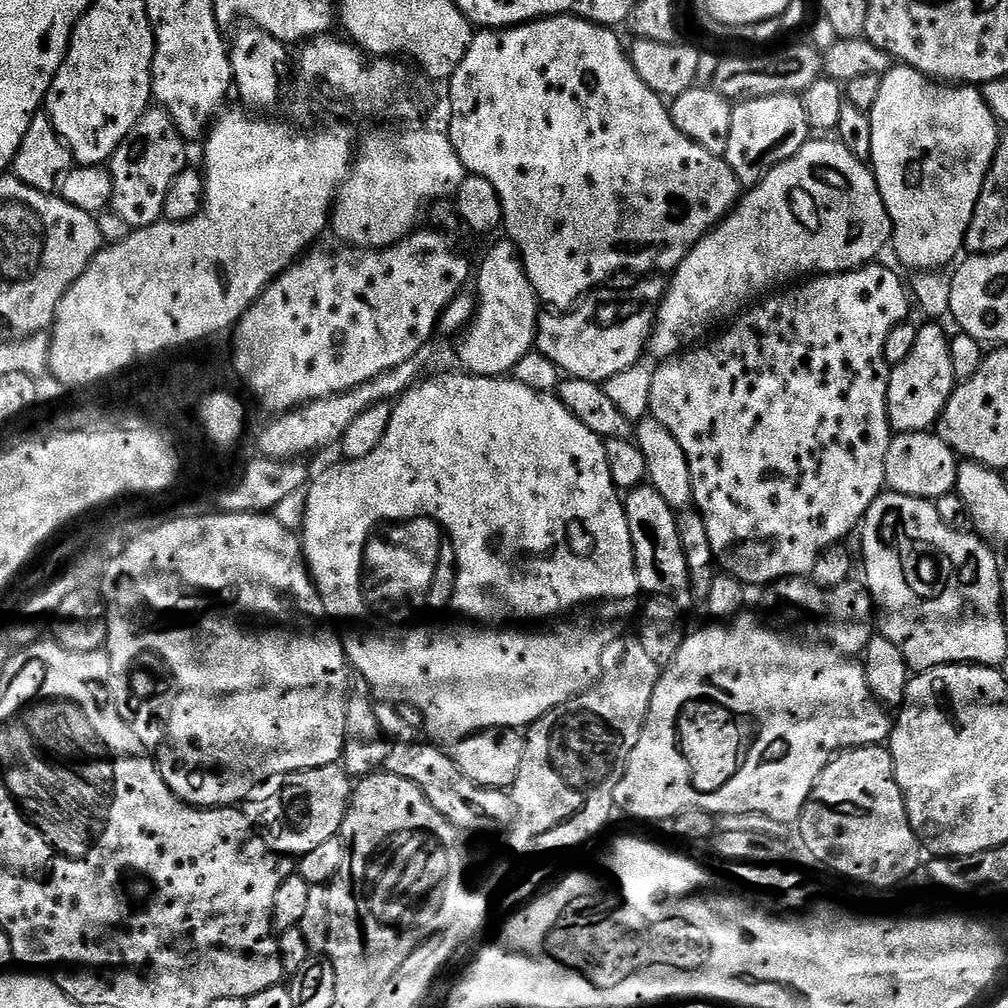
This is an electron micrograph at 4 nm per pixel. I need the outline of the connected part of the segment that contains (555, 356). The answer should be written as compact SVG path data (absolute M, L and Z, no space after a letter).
M648 278L641 286L640 292L628 296L624 301L608 302L603 305L608 311L608 318L620 320L620 328L612 332L600 332L598 326L586 324L586 314L579 307L571 310L541 311L536 323L535 351L546 354L550 362L559 368L565 377L582 378L586 382L603 385L606 378L612 378L621 370L641 363L648 347L648 339L652 337L652 326L656 322L656 310L664 299L666 284L660 278Z

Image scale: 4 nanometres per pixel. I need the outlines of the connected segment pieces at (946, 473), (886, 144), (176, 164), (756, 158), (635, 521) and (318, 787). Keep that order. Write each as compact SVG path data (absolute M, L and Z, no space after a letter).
M935 431L902 432L893 435L890 450L886 450L885 485L898 494L913 496L919 500L936 501L938 497L953 491L960 464L955 452Z
M893 66L880 77L878 102L874 102L871 113L874 142L872 143L872 158L870 167L876 174L878 190L882 194L882 202L890 214L892 223L891 251L896 251L896 256L912 272L935 272L947 269L947 264L955 258L964 248L966 230L970 226L970 218L974 218L974 206L982 194L982 186L986 182L986 174L994 162L994 154L998 150L1002 125L996 115L986 106L983 91L976 86L953 86L948 82L937 82L931 76L923 76L918 70L907 66Z
M159 106L149 107L140 119L126 134L126 138L118 146L118 150L112 155L110 161L110 171L114 182L114 194L112 195L111 211L118 214L118 218L130 222L132 229L145 228L151 224L161 223L164 207L166 206L166 194L170 194L170 186L178 174L182 174L184 169L189 167L188 148L183 136L178 134L170 114L166 114Z
M799 95L767 96L739 101L730 118L730 146L724 159L745 189L760 183L771 168L786 162L810 139L806 110L802 110Z
M647 482L631 489L623 497L623 502L634 546L634 562L641 593L649 597L665 596L666 599L673 600L680 609L688 610L694 604L694 597L690 586L690 570L686 566L686 554L682 554L682 542L678 538L677 513L668 505L666 498L662 498L662 494L658 494L658 490L654 490Z
M339 763L301 772L288 772L263 781L247 800L242 811L268 847L281 856L299 858L339 836L354 784Z

